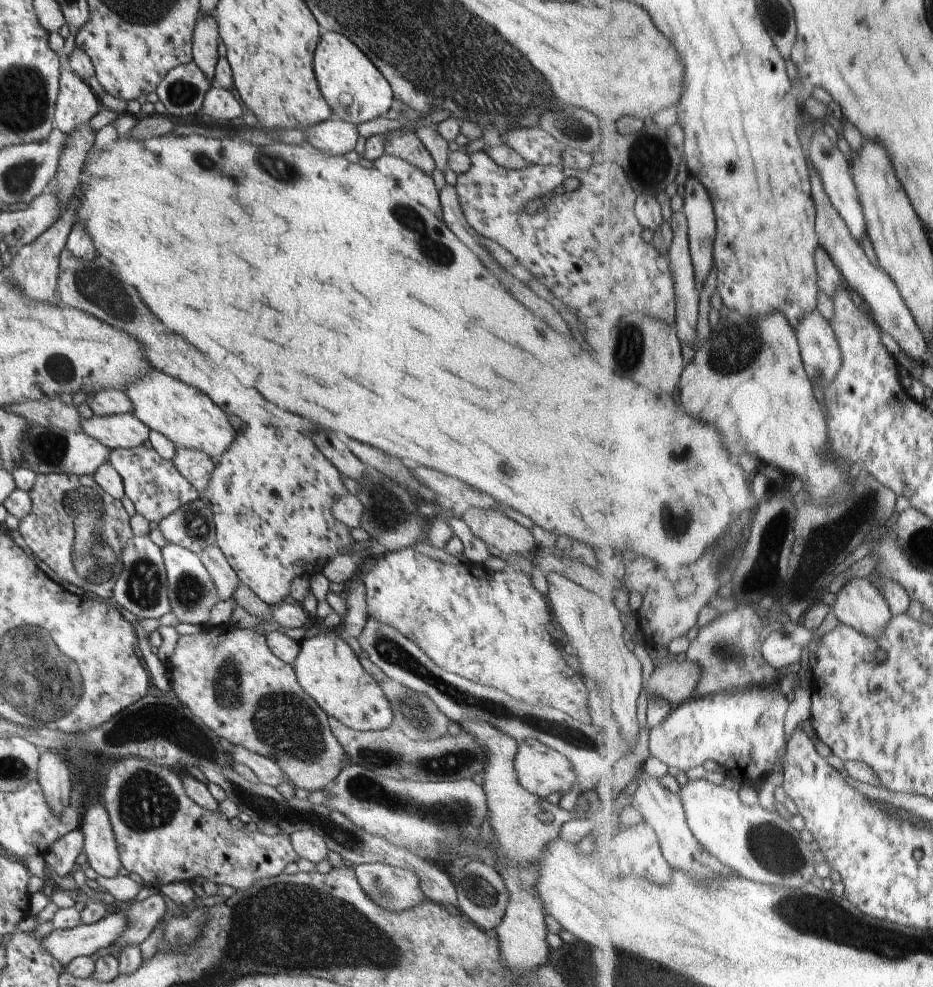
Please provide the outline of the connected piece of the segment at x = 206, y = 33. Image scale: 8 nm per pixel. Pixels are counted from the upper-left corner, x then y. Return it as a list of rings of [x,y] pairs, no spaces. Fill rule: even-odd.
[[[203,12],[198,16],[192,40],[193,60],[206,74],[208,80],[214,79],[219,59],[217,53],[219,32],[217,22],[212,15],[210,12]]]

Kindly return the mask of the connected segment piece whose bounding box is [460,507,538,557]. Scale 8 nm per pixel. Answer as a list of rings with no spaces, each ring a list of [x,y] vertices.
[[[469,507],[462,516],[474,536],[498,548],[504,556],[530,554],[538,546],[528,528],[509,518],[503,511]]]

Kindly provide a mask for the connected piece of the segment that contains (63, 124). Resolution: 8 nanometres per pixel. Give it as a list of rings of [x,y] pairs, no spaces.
[[[72,69],[59,76],[59,92],[55,106],[54,126],[65,135],[89,122],[98,114],[102,103],[89,84]]]

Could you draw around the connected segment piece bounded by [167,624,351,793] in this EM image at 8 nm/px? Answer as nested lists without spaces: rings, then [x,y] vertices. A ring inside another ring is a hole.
[[[235,624],[205,627],[204,632],[182,634],[168,662],[172,693],[208,728],[236,746],[256,752],[278,763],[293,785],[313,792],[330,785],[351,762],[331,731],[328,716],[300,686],[293,665],[276,658],[266,644],[264,633]]]

